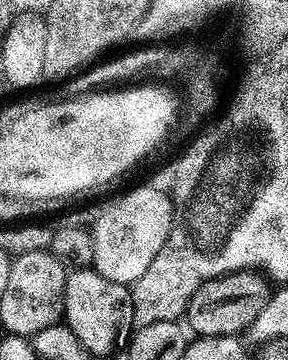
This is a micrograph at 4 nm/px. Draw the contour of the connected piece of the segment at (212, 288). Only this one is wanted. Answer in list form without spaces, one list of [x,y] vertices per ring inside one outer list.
[[[237,270],[235,274],[208,278],[190,298],[184,318],[195,335],[204,338],[225,334],[238,336],[241,335],[241,330],[246,330],[258,322],[260,312],[266,310],[271,293],[271,283],[261,273],[253,270]]]

